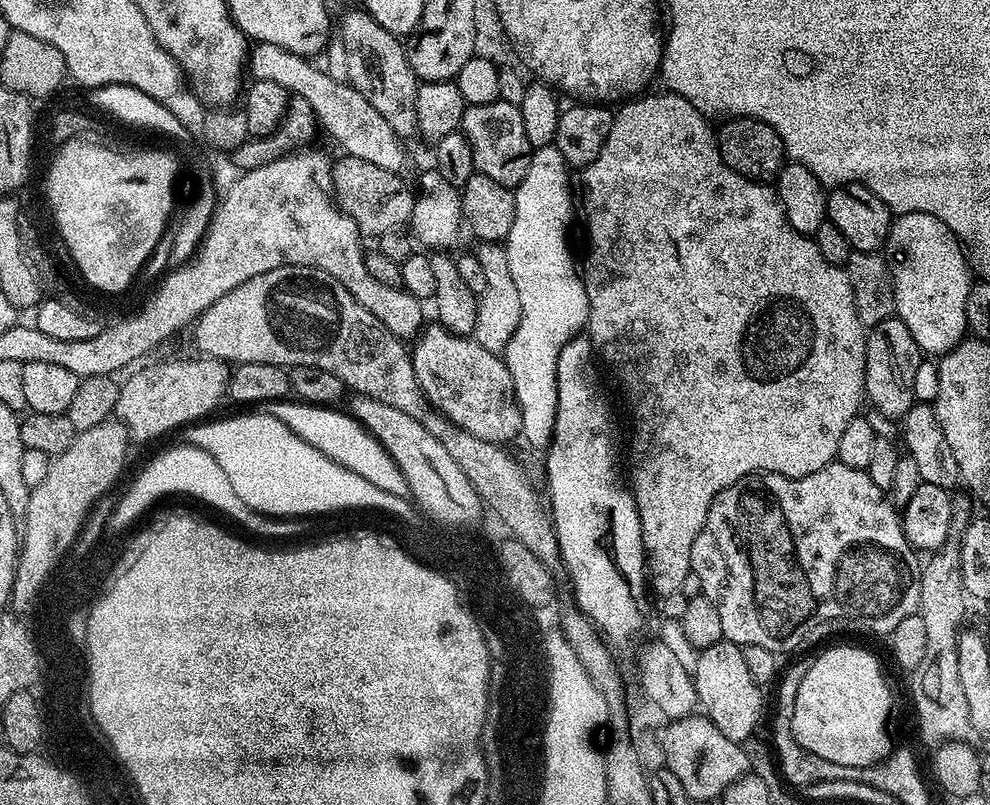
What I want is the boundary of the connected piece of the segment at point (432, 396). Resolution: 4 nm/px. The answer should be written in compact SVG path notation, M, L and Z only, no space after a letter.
M439 322L429 323L416 343L412 365L431 407L447 416L450 423L488 443L504 446L507 440L521 435L522 414L514 382L507 364L497 353L482 350L475 338L457 336Z

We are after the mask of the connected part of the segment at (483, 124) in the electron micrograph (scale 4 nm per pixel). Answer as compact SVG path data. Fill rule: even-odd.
M502 99L489 104L469 104L460 119L460 128L470 142L470 150L474 150L476 171L486 174L486 178L494 178L494 182L502 182L502 186L515 190L522 178L526 178L526 170L530 166L534 151L530 138L526 138L519 107Z

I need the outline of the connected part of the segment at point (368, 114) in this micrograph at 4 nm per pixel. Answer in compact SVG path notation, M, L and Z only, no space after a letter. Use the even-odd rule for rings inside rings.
M255 43L249 51L248 72L255 80L278 82L289 93L305 97L314 109L321 127L344 148L347 155L362 158L391 172L403 171L406 154L401 139L370 102L345 81L332 78L314 66L311 59L294 55L273 43Z

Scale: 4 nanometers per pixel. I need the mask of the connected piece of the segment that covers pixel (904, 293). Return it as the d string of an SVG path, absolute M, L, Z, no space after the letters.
M901 212L888 232L886 259L892 273L896 316L914 334L921 353L943 354L968 332L966 294L974 283L970 260L959 240L934 214Z

